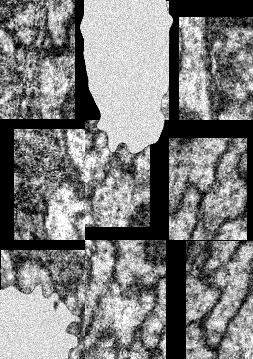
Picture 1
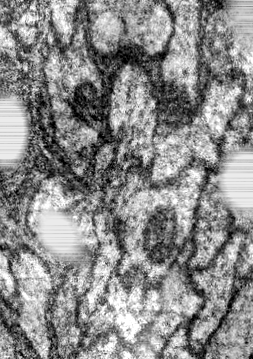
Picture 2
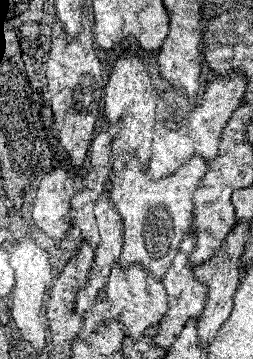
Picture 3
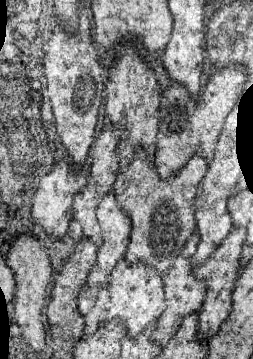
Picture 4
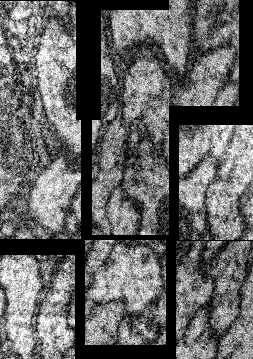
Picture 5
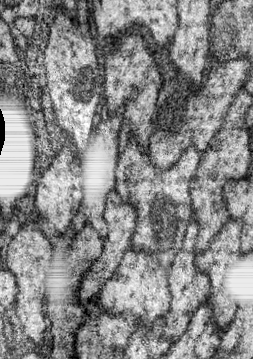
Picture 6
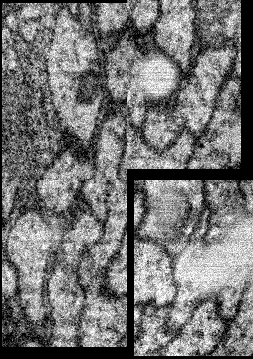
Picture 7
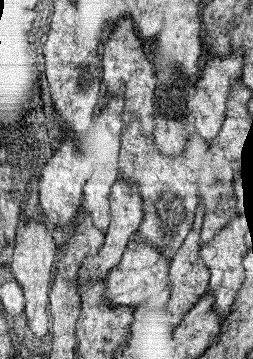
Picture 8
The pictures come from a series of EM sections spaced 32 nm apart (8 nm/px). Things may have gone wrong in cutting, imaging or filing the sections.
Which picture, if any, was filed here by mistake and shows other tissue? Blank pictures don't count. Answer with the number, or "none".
none

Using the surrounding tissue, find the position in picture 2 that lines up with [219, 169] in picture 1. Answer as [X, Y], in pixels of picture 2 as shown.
[223, 152]

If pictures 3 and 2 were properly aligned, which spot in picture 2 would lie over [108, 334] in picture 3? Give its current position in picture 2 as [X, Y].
[106, 337]

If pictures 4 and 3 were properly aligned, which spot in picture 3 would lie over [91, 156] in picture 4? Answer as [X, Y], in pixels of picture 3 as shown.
[90, 153]

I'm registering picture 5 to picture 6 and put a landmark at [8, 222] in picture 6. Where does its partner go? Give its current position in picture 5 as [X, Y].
[3, 223]

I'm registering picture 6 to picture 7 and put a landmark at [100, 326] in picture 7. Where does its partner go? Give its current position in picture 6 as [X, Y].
[100, 335]

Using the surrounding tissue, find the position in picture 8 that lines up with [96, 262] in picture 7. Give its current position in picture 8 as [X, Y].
[95, 273]

